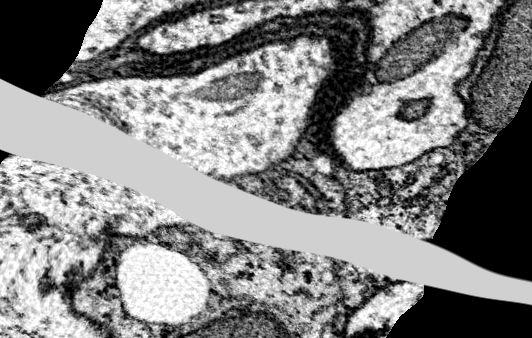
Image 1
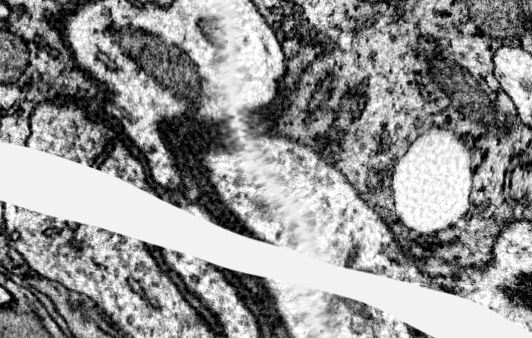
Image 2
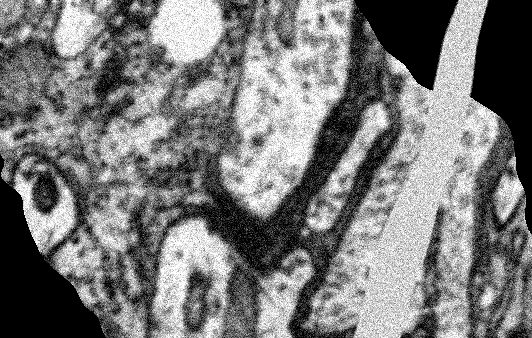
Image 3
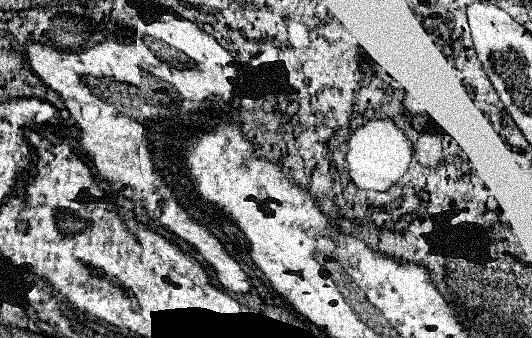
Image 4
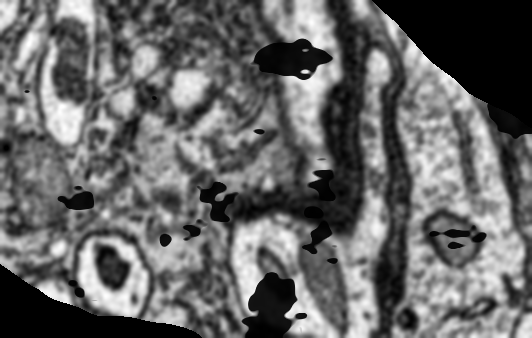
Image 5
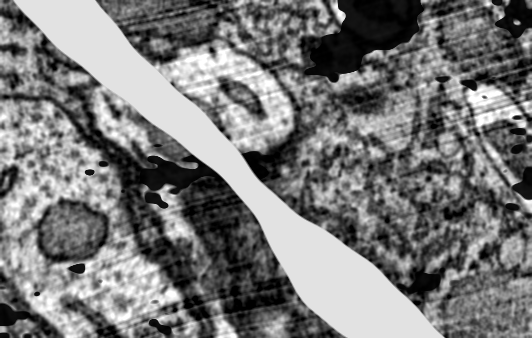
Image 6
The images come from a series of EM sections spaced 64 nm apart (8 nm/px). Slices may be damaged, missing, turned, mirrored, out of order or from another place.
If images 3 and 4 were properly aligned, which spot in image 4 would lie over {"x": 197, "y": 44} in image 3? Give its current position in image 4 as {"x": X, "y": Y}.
{"x": 358, "y": 155}

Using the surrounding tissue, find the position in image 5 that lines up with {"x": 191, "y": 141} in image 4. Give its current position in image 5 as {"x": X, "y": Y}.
{"x": 329, "y": 211}

